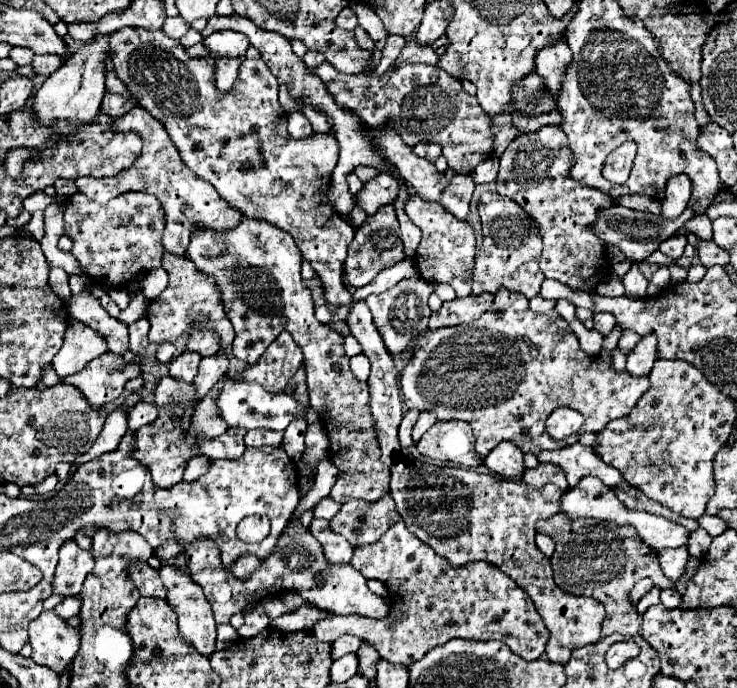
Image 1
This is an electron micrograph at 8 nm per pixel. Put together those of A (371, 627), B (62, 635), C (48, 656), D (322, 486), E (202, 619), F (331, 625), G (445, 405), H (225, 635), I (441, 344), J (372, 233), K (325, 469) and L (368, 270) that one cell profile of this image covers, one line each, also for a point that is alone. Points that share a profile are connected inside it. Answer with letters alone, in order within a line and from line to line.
A F
B C
D K
E
G I
H
J L

